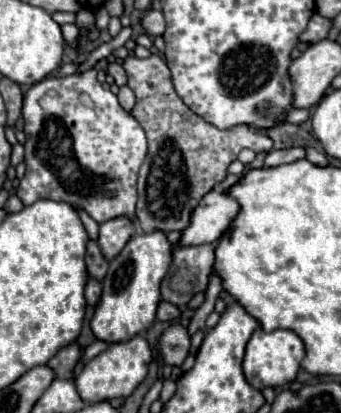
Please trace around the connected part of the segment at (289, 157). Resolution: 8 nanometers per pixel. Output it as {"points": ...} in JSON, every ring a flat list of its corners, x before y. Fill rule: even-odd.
{"points":[[288,148,288,150,270,150,266,154,264,166,266,168,276,168,282,164,290,164,294,160,302,160,306,158,306,150,304,148]]}

